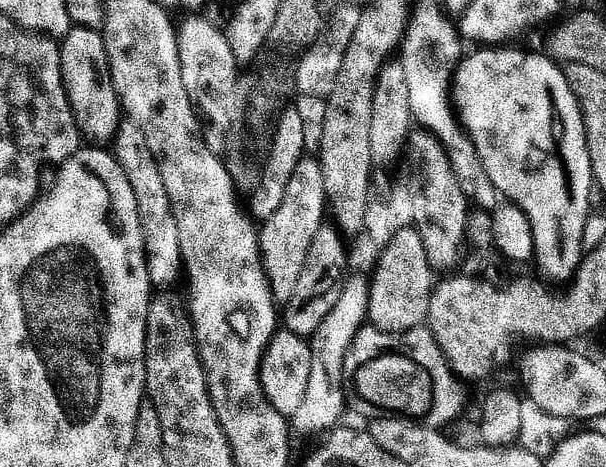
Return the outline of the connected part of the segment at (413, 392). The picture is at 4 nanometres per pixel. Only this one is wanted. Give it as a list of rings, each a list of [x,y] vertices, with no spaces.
[[[388,332],[382,333],[382,344],[378,347],[377,358],[372,364],[357,366],[359,384],[353,392],[363,392],[367,400],[375,400],[375,404],[383,404],[383,408],[399,408],[399,416],[403,417],[407,412],[415,412],[415,421],[420,421],[429,412],[423,408],[423,404],[436,403],[436,381],[425,374],[424,367],[419,366],[414,355],[402,344],[402,339],[396,338]]]

